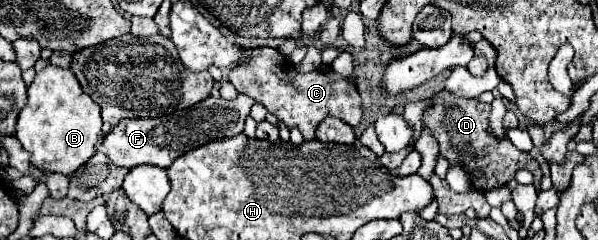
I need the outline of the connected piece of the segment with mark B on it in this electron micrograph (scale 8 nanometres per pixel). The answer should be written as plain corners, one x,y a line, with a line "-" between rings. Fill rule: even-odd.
46,65
28,87
28,101
18,113
16,137
32,155
30,165
44,173
72,175
94,153
102,135
100,107
80,89
74,73
56,65

